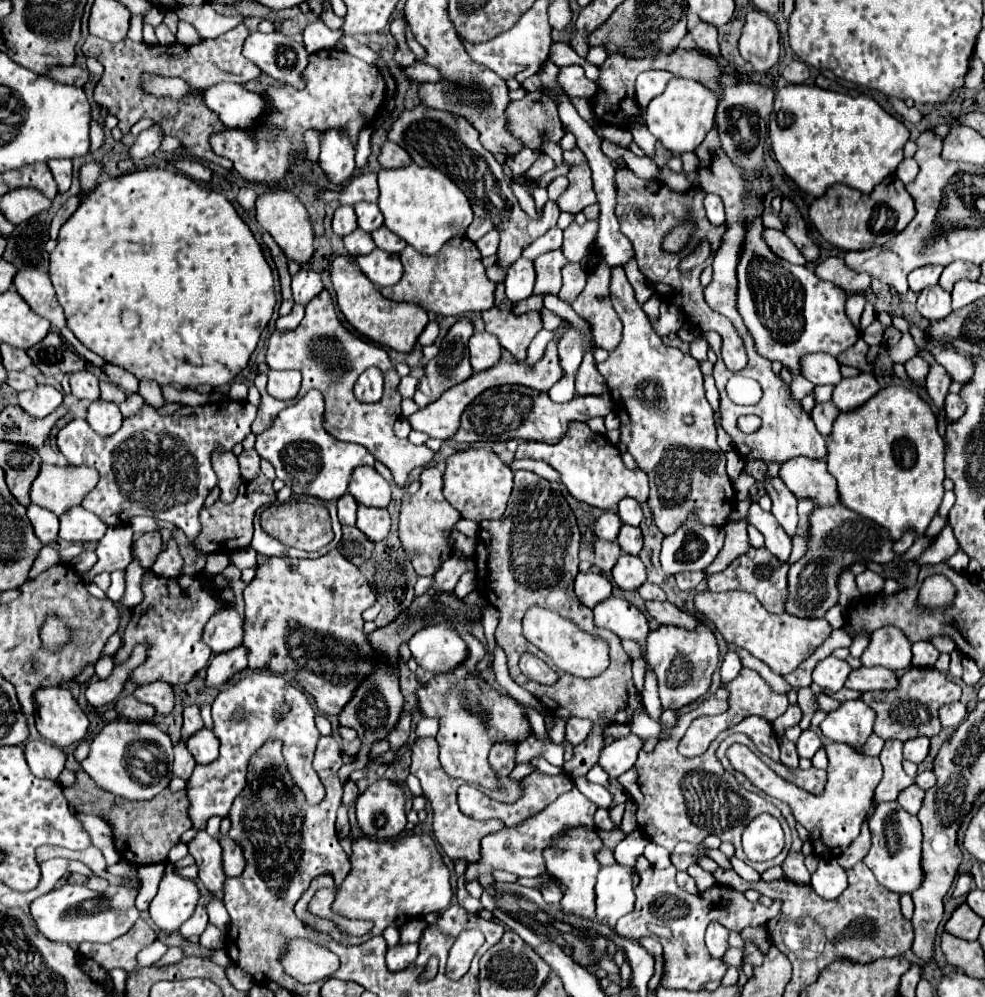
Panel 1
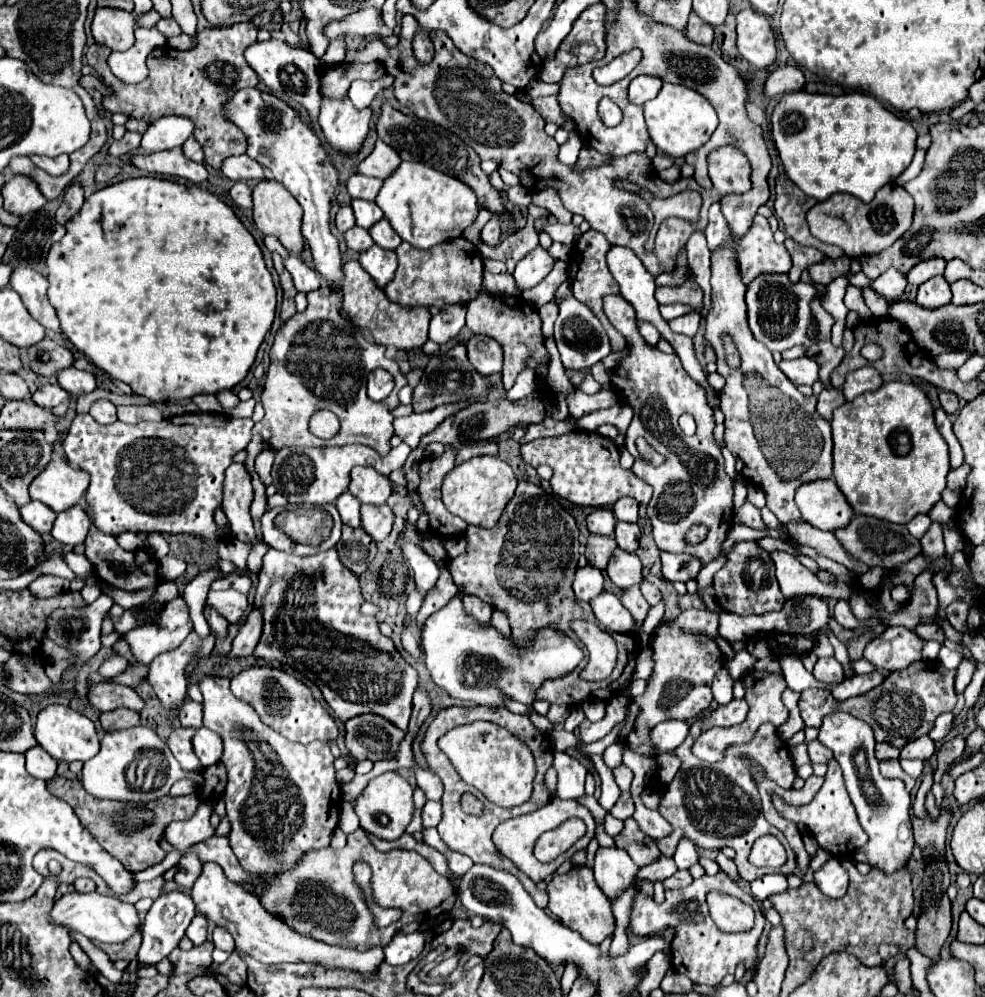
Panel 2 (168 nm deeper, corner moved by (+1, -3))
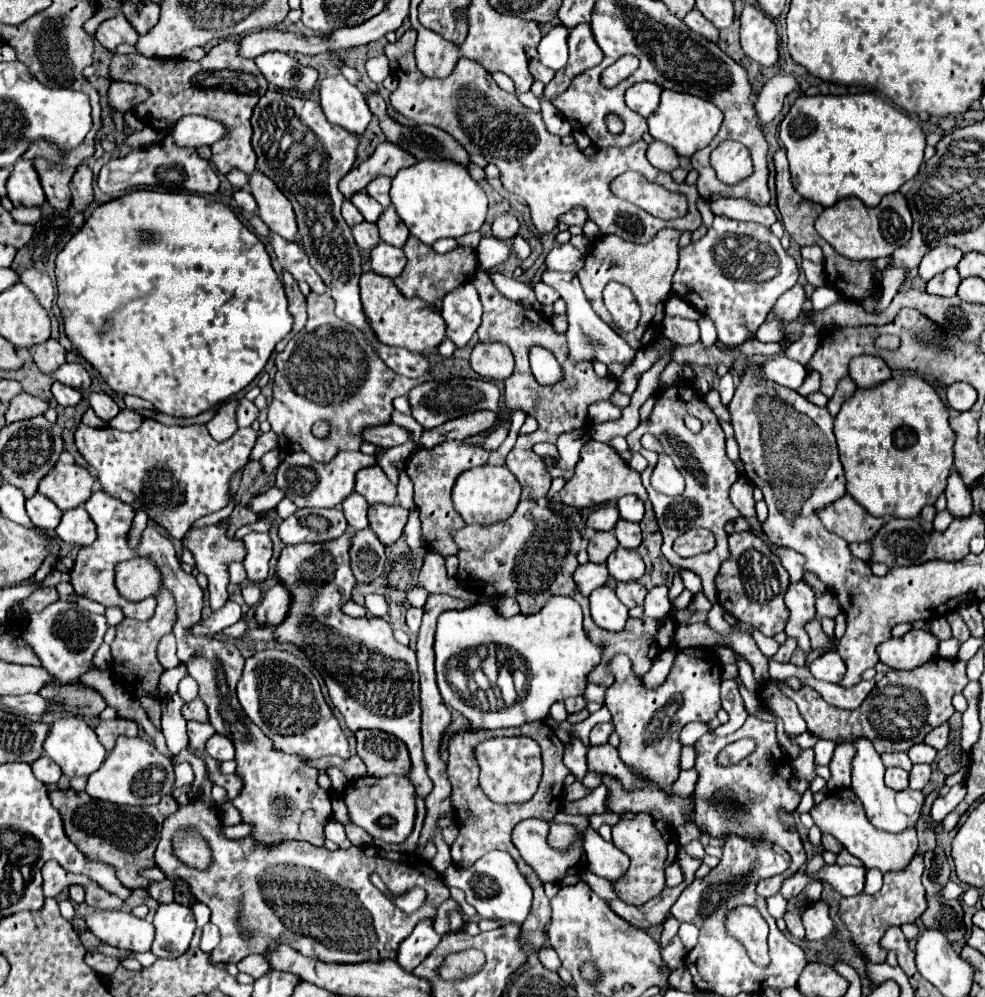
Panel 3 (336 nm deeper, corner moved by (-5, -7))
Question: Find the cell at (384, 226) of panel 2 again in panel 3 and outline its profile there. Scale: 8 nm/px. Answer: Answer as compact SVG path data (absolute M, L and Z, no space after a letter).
M386 208L384 214L378 220L378 230L380 230L380 240L386 244L392 244L396 248L402 248L408 240L408 228L402 224L402 220L396 216L394 208Z

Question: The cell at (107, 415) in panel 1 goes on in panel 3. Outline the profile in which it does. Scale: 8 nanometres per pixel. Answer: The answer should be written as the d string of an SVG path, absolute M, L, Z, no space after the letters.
M90 394L90 406L104 422L110 422L120 412L118 404L108 394Z

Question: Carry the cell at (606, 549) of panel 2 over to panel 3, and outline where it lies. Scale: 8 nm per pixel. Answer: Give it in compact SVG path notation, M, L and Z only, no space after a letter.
M596 532L594 538L590 538L590 542L588 542L590 562L604 564L608 560L610 552L614 552L616 548L618 548L618 540L614 540L612 532Z

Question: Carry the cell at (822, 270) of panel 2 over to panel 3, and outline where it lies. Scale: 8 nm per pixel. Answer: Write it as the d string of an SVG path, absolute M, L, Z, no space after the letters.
M802 260L802 270L806 274L806 280L812 284L812 286L824 286L824 268L810 262L810 260Z

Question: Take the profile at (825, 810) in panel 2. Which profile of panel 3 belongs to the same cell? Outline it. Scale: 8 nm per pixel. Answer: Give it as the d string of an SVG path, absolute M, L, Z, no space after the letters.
M850 788L846 790L838 790L838 792L830 792L826 794L826 798L816 804L810 810L814 824L824 832L824 834L832 834L850 854L854 854L856 858L860 858L866 868L878 868L882 872L890 872L890 870L902 870L916 854L918 850L918 838L916 838L916 830L910 828L902 834L890 834L884 830L874 828L868 818L864 816L864 808L862 802L854 796L854 792Z

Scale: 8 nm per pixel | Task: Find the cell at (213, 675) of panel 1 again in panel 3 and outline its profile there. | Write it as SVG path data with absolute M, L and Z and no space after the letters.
M282 584L272 586L262 598L262 602L256 606L258 626L268 626L268 628L278 626L288 612L288 604L290 604L288 590Z

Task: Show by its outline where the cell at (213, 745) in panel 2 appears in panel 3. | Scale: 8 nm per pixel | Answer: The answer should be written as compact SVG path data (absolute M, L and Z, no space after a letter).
M214 734L208 742L206 742L206 754L212 756L218 762L224 760L234 760L234 744L222 736L222 734Z

